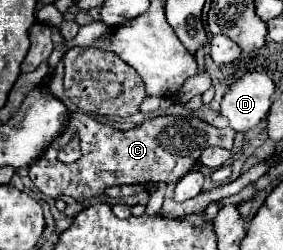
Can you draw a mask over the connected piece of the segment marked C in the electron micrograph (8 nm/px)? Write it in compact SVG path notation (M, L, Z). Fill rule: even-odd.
M70 112L68 114L68 122L66 128L60 136L56 136L46 150L28 166L28 178L32 180L32 184L46 196L50 198L60 198L60 196L72 196L74 200L86 200L98 194L104 194L104 188L108 186L116 186L116 184L128 184L128 186L138 186L138 184L158 184L158 182L178 182L200 158L200 154L206 148L212 146L220 146L226 150L232 150L234 144L234 136L236 132L232 128L214 128L212 124L196 118L196 116L156 116L156 118L148 118L142 124L138 124L132 130L114 130L112 126L106 126L98 120L94 120L88 114L80 114L80 112ZM78 132L80 134L80 144L82 144L82 158L76 160L74 164L62 164L56 160L58 150L72 138L72 134Z

